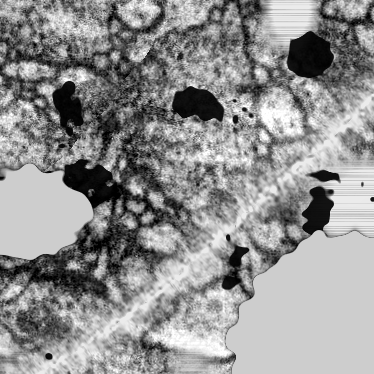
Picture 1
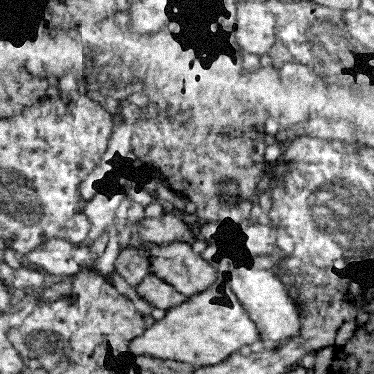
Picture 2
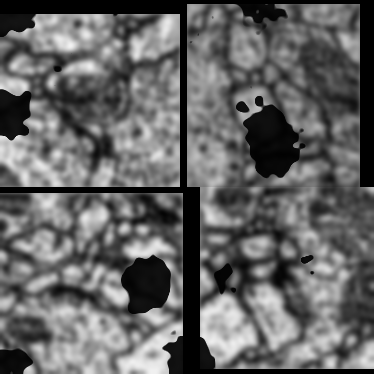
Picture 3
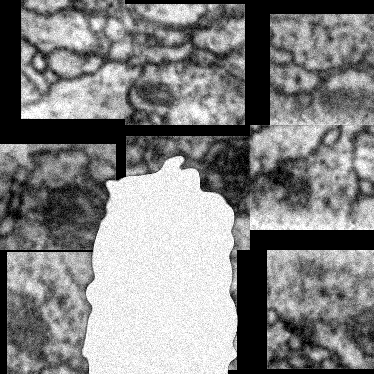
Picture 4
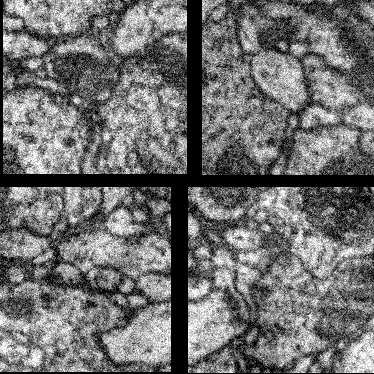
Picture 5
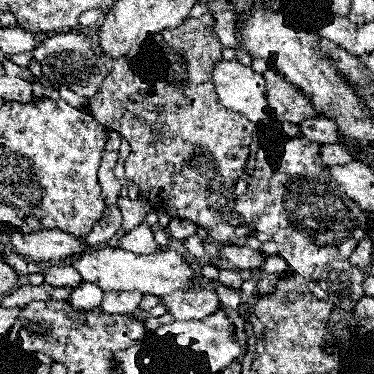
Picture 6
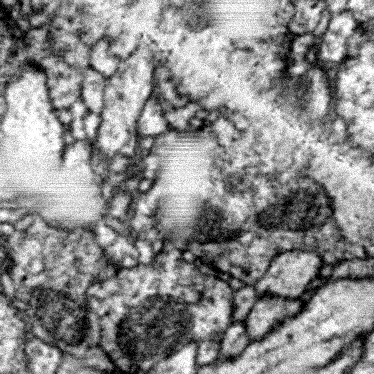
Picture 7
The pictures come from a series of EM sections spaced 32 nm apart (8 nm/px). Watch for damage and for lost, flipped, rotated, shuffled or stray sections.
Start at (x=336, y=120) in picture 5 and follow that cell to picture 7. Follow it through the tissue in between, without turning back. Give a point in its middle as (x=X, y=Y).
(x=241, y=300)

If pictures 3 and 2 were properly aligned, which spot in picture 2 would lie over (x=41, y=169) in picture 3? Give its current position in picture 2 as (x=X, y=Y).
(x=56, y=171)

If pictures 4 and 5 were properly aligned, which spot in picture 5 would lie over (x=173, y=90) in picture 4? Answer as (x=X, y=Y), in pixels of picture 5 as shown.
(x=37, y=307)

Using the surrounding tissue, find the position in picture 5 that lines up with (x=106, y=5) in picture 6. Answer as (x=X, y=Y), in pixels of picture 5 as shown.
(x=114, y=9)

